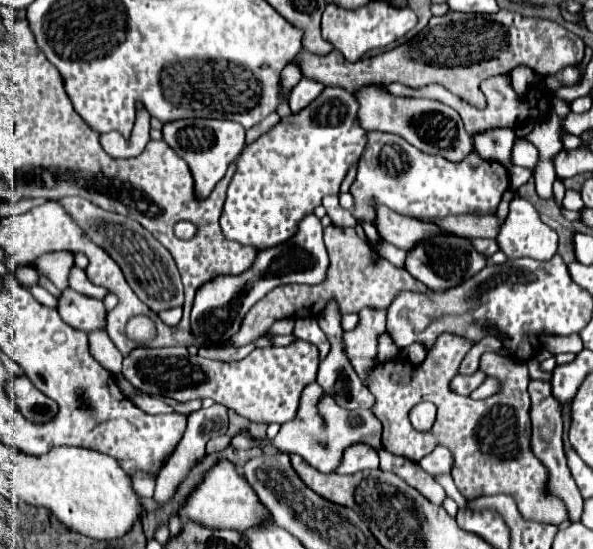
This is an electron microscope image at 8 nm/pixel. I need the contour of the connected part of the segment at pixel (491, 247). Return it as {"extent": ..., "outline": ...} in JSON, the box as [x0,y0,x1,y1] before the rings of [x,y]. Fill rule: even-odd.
{"extent":[467,237,499,259],"outline":[[[467,237],[467,239],[473,243],[473,247],[477,247],[477,251],[487,255],[487,259],[499,249],[497,241],[493,241],[493,239],[477,239],[477,237]]]}

